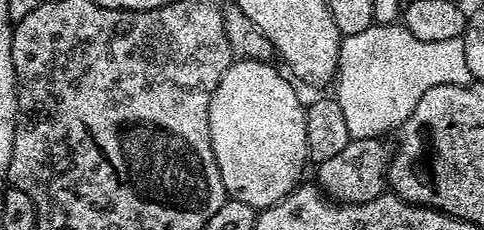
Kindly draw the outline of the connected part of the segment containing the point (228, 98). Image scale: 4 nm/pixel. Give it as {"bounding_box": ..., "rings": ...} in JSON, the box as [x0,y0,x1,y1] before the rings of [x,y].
{"bounding_box":[208,59,309,210],"rings":[[[237,59],[218,82],[208,111],[210,142],[218,170],[222,174],[225,193],[231,199],[246,202],[246,206],[257,210],[276,204],[297,187],[302,180],[300,175],[304,172],[304,164],[309,163],[305,105],[300,105],[300,96],[292,89],[293,81],[283,71],[280,73],[276,66],[275,63],[263,60]]]}

